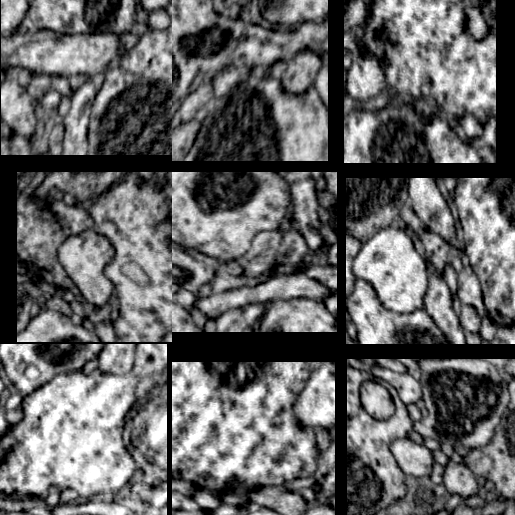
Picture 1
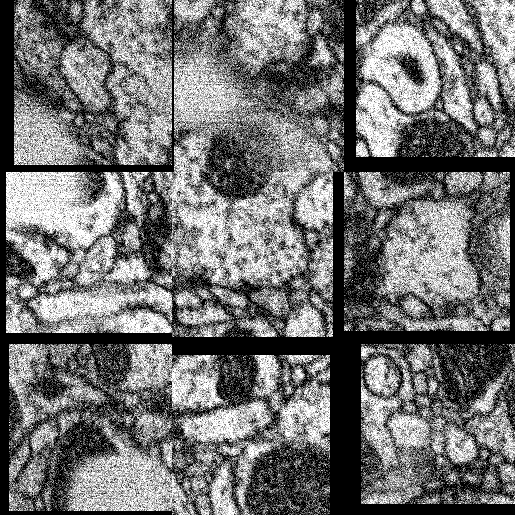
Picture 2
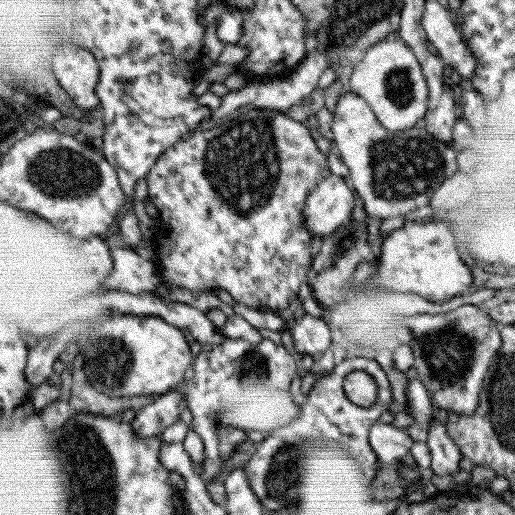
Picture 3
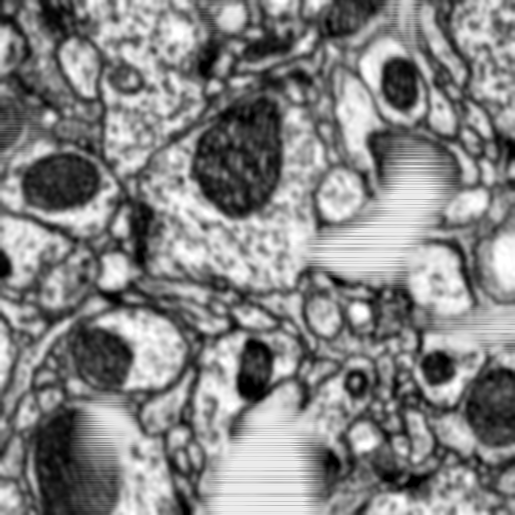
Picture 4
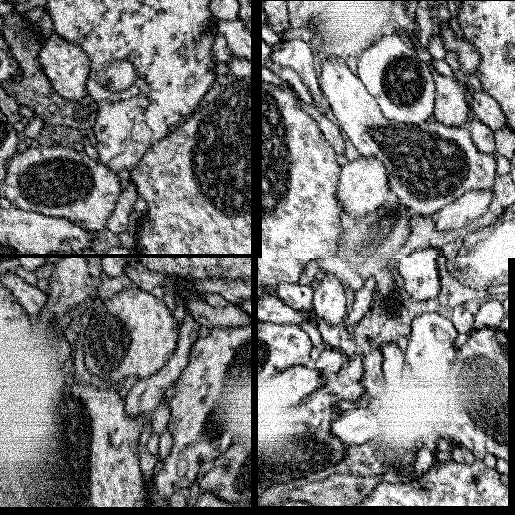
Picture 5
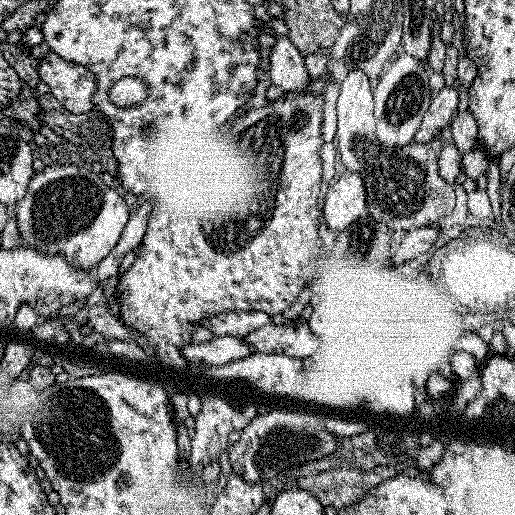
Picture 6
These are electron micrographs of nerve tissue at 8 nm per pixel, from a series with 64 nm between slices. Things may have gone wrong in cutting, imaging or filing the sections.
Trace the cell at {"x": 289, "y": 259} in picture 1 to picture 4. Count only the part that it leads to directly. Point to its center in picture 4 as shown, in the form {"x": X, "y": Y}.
{"x": 121, "y": 228}

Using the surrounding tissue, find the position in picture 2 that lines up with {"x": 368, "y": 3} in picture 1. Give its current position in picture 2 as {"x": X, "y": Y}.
{"x": 211, "y": 34}

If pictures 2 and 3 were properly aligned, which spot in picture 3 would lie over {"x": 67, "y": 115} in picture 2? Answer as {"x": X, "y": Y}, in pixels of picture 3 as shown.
{"x": 59, "y": 113}

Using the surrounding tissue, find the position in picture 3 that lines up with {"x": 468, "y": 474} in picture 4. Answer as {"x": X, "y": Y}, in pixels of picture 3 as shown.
{"x": 492, "y": 486}

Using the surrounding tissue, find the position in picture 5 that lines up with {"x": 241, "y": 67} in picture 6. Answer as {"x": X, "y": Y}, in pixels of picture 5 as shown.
{"x": 209, "y": 48}

